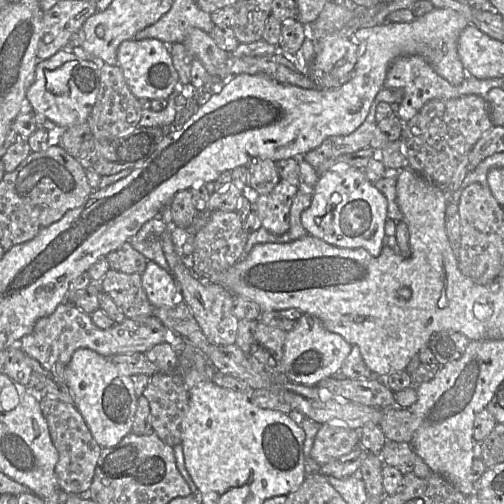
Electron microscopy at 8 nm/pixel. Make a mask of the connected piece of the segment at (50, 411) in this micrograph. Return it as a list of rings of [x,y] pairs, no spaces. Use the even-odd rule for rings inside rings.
[[[50,396],[43,397],[39,404],[48,425],[51,440],[58,452],[55,473],[60,489],[68,494],[87,495],[102,447],[93,438],[75,405],[64,403]]]

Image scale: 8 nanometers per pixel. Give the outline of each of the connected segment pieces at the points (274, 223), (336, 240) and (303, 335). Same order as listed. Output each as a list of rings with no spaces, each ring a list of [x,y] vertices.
[[[281,179],[270,193],[254,196],[255,210],[262,226],[275,235],[290,229],[290,208],[298,191],[286,180]]]
[[[337,163],[319,176],[314,186],[311,205],[302,212],[301,222],[309,235],[338,247],[365,248],[376,257],[380,255],[386,243],[387,209],[387,198],[368,180],[362,169],[346,163]]]
[[[306,313],[294,328],[287,332],[281,372],[297,384],[316,386],[322,379],[340,373],[340,368],[351,349],[352,345],[341,335],[328,331],[318,317]]]

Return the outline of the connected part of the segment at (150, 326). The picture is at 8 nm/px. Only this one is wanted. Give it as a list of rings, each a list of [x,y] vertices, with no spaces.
[[[60,303],[55,311],[40,318],[32,331],[20,339],[20,347],[24,353],[37,360],[43,368],[51,371],[52,366],[60,362],[67,365],[73,353],[80,348],[87,348],[106,358],[117,354],[131,352],[146,352],[153,346],[165,342],[168,327],[154,316],[127,318],[121,323],[115,323],[111,328],[97,327],[90,314],[83,312],[73,303]]]

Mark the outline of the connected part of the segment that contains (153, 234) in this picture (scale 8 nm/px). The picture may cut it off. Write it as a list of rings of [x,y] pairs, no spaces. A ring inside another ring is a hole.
[[[157,217],[147,221],[128,241],[147,260],[154,261],[166,271],[170,271],[169,265],[164,257],[158,236],[163,231],[168,231],[168,228],[164,227]]]

